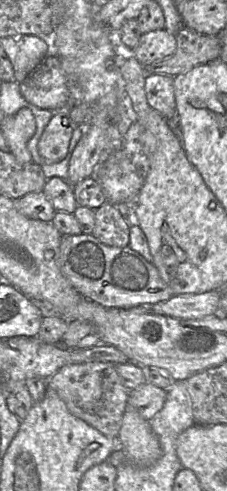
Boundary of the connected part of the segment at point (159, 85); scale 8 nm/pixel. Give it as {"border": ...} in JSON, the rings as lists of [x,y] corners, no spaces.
{"border":[[[150,74],[145,77],[148,104],[167,119],[176,116],[173,78],[165,74]]]}

